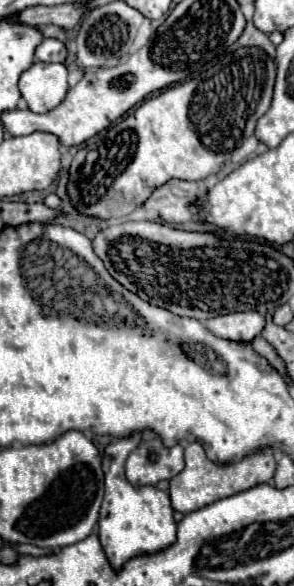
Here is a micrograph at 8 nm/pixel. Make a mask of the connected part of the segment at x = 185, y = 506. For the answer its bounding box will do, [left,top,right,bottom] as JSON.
[169,441,275,515]

